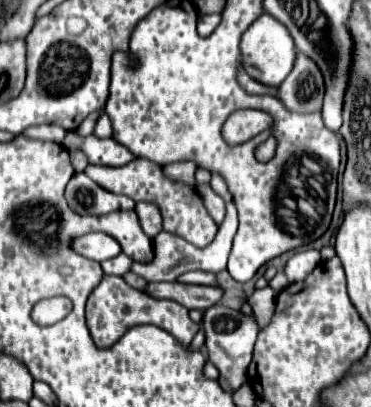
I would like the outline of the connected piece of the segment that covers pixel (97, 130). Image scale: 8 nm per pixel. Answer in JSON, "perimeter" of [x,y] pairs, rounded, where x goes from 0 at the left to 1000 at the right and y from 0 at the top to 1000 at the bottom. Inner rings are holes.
{"perimeter":[[[275,278],[259,297],[259,312],[253,312],[253,332],[267,339],[299,339],[302,337],[302,305],[291,283]]]}

